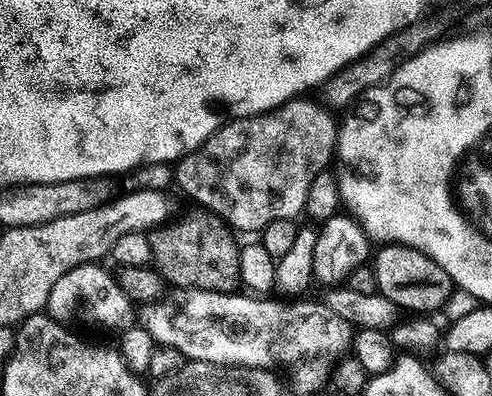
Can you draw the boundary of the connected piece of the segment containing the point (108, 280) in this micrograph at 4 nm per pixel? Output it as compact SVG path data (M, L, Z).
M88 263L61 276L50 290L46 312L57 322L65 324L92 324L106 330L125 330L133 325L136 318L134 304L122 292L113 273L102 267L97 263Z

